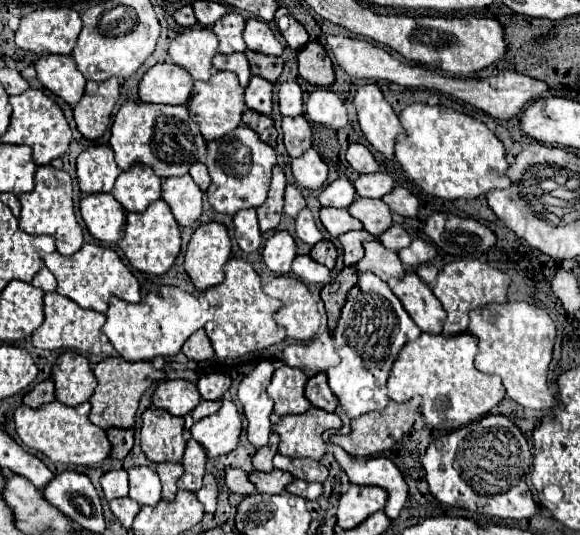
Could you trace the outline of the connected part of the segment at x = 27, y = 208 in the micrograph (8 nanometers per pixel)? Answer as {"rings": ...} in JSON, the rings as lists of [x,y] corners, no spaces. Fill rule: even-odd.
{"rings":[[[51,165],[39,167],[35,173],[35,189],[31,193],[23,193],[21,201],[21,217],[19,225],[23,231],[33,235],[51,235],[55,239],[55,247],[63,255],[73,255],[83,245],[83,231],[75,219],[73,209],[73,187],[71,177],[63,169],[55,169]]]}

